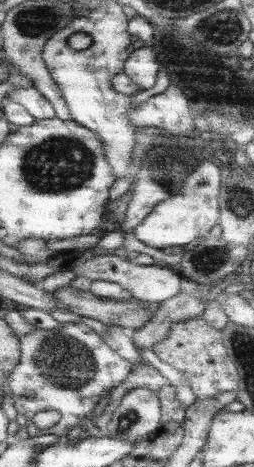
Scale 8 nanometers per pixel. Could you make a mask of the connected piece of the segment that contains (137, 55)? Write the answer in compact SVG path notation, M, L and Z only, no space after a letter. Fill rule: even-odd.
M148 46L138 48L130 54L130 58L124 64L124 74L136 82L142 90L148 90L154 86L154 78L160 64L156 62L156 52Z

